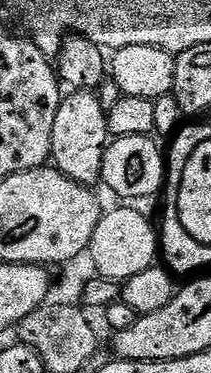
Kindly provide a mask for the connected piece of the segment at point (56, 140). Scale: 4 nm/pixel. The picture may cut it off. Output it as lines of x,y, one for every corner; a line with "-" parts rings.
93,92
66,93
59,104
59,112
55,112
55,128
51,132
52,165
63,176
90,188
101,182
103,156
111,141
109,120
97,96

